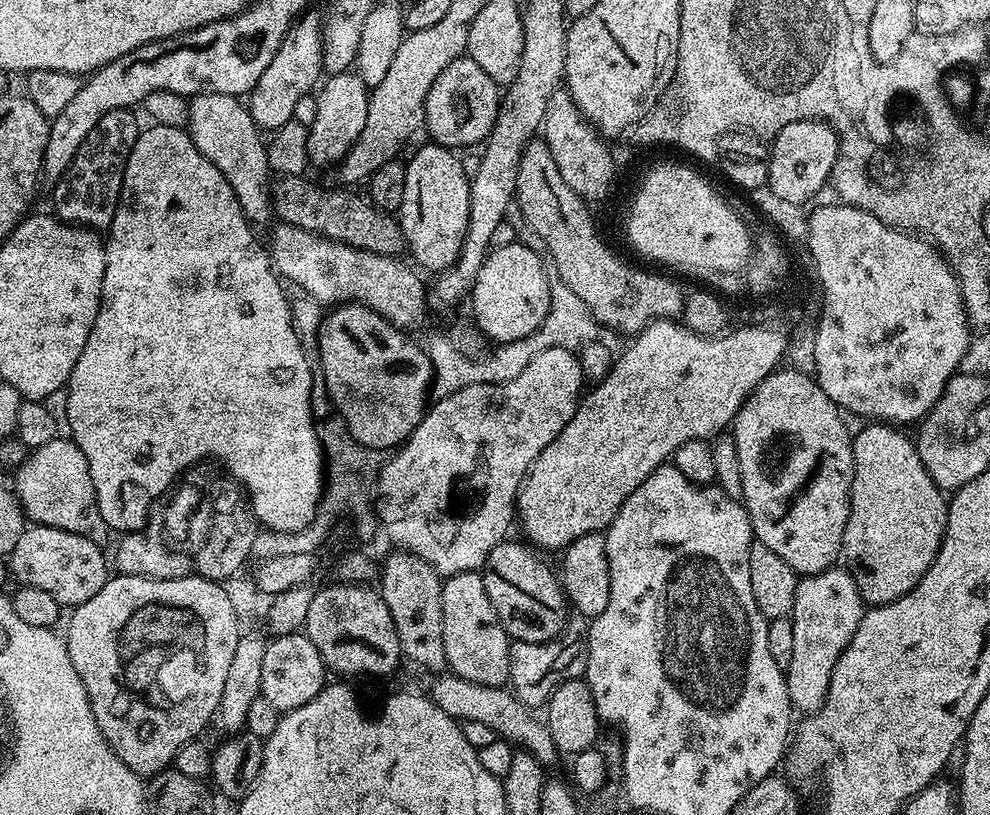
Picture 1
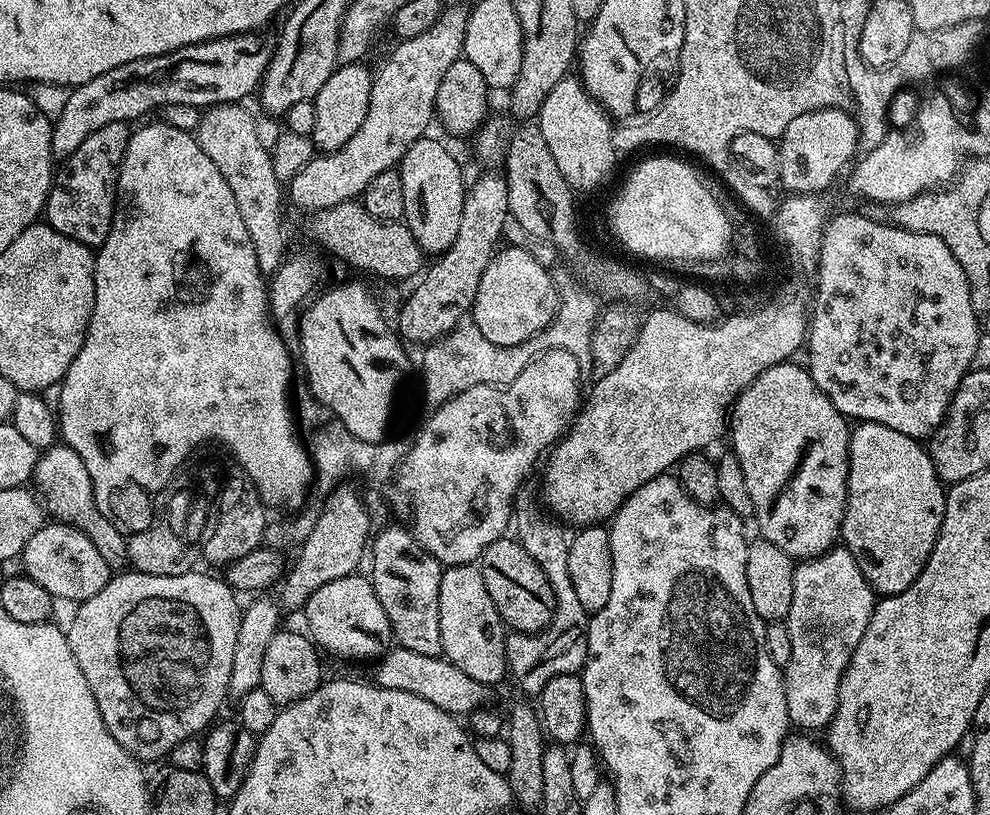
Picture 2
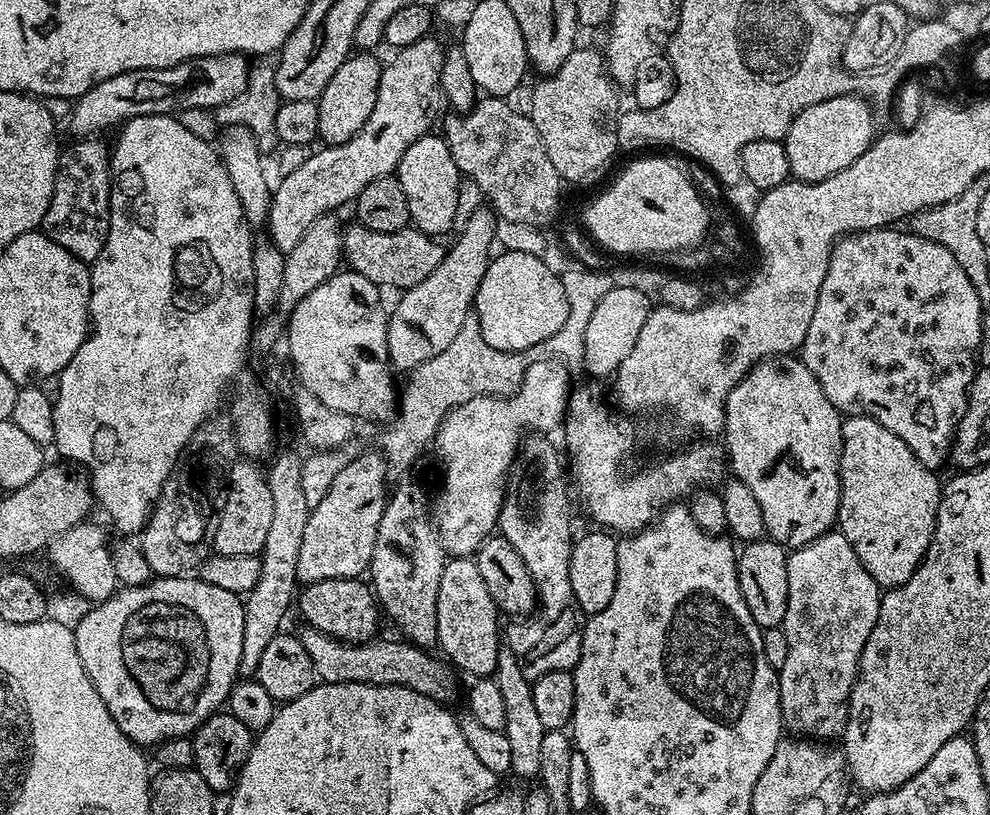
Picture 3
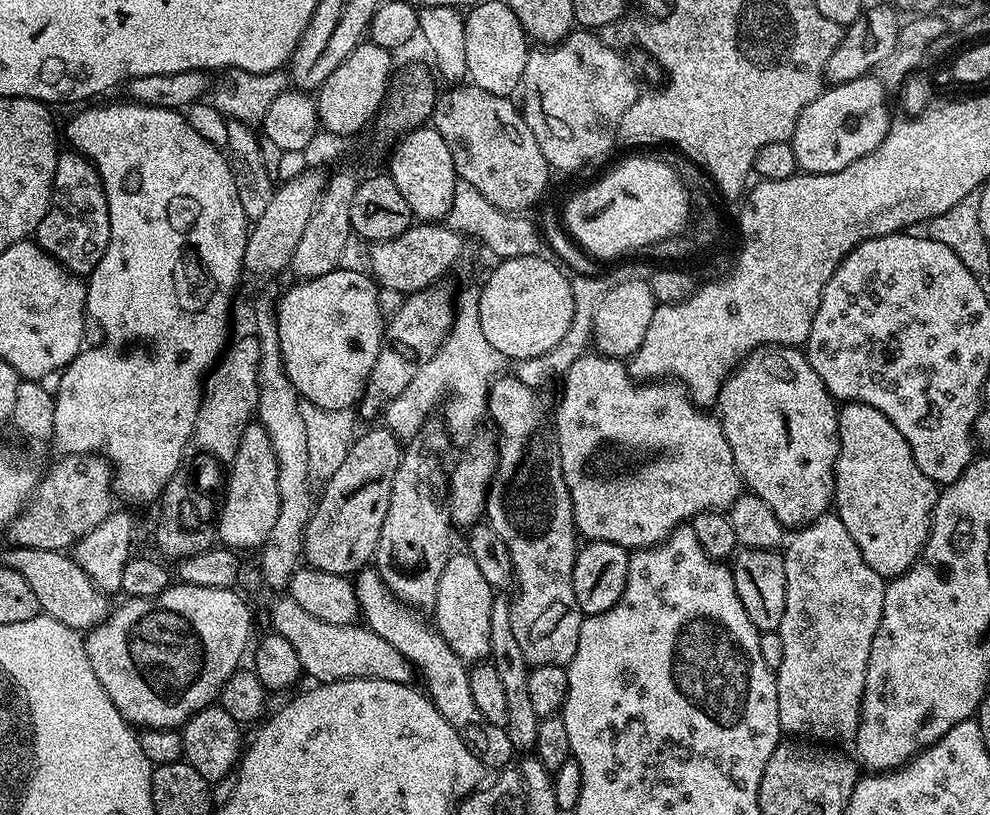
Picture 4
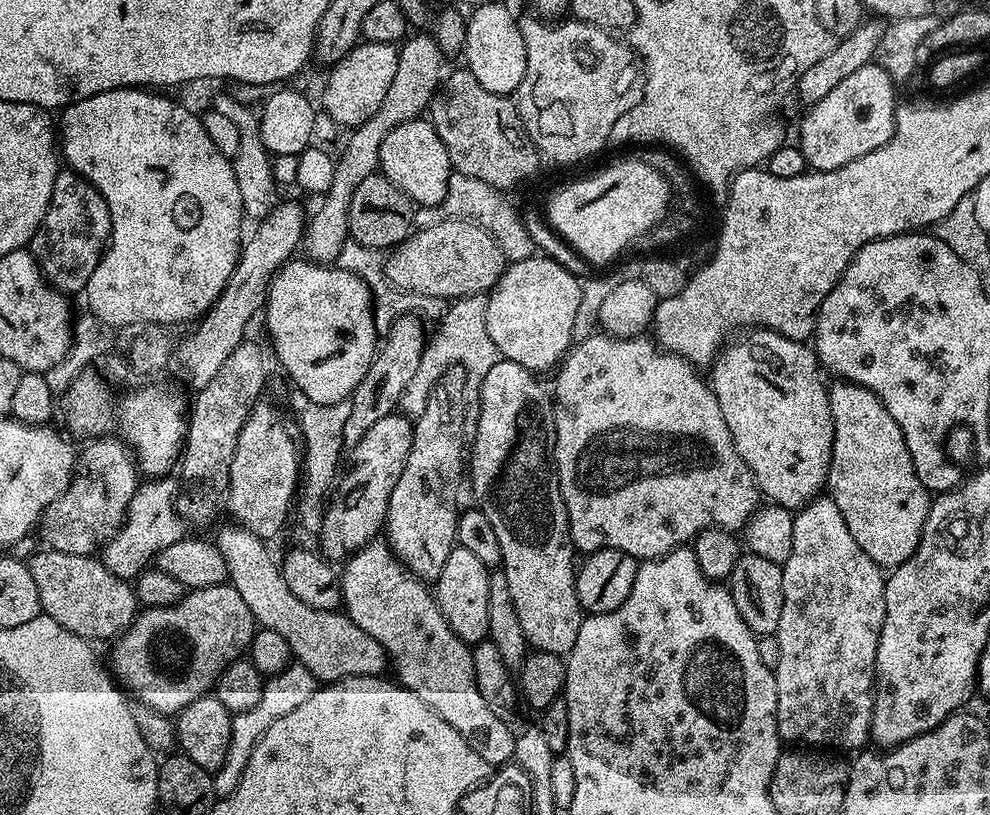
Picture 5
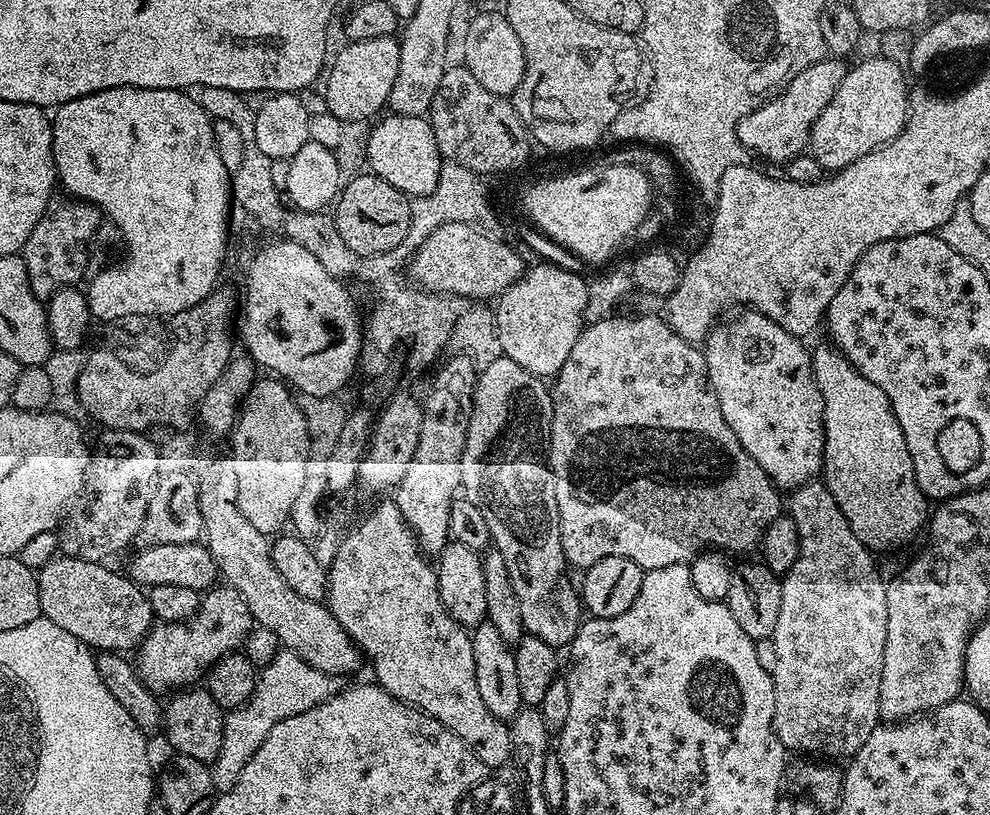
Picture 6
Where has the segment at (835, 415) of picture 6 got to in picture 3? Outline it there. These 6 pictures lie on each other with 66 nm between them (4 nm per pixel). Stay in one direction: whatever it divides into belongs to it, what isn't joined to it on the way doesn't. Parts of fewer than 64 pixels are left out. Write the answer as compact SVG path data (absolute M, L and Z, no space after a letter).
M848 416L844 420L842 454L838 461L838 530L848 539L850 546L854 546L858 562L866 566L866 574L870 574L870 578L874 578L881 589L896 588L907 582L928 553L942 495L942 480L936 476L939 475L933 469L918 462L910 446L906 446L898 434L890 434L890 430L886 430L886 426L874 418Z

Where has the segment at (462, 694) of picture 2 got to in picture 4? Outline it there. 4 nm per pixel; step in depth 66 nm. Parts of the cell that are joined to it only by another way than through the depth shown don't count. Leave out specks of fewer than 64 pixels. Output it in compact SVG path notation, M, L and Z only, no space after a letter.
M287 594L281 596L281 600L274 601L272 609L268 612L269 618L272 619L270 628L273 633L281 635L290 642L295 653L298 654L298 662L305 677L313 676L316 684L333 684L339 680L353 680L354 678L370 678L399 684L413 683L414 665L412 661L407 660L398 650L394 650L394 646L390 646L386 638L378 638L378 634L374 634L367 626L361 626L356 622L351 624L322 622L322 618L314 618L314 614L302 610L302 606L298 606L298 602L294 602L291 596Z

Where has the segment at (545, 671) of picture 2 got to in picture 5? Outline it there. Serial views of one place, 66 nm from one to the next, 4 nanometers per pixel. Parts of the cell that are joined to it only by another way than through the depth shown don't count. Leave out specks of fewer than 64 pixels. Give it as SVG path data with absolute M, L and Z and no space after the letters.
M503 358L497 359L490 370L478 381L480 388L480 413L476 416L476 437L470 440L470 463L467 465L466 472L472 475L472 496L475 507L480 509L482 514L490 522L494 530L494 538L498 538L500 547L500 564L502 571L506 574L506 586L510 586L510 598L514 602L514 614L518 616L518 623L522 626L522 634L526 638L529 649L538 652L549 652L555 656L567 657L569 650L578 642L578 630L582 619L582 609L578 602L576 593L576 569L577 565L572 564L574 549L572 540L568 536L568 515L564 499L560 493L560 483L556 477L556 466L554 463L554 400L548 392L539 384L537 377L526 366L518 366L518 362L510 362Z

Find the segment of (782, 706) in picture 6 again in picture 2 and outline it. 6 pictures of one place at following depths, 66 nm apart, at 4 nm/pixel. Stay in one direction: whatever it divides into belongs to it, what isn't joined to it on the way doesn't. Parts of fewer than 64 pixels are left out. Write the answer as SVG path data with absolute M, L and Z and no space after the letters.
M834 546L828 552L821 554L821 556L815 556L812 560L806 560L796 564L796 573L794 574L794 598L790 602L790 610L788 611L788 619L786 621L788 629L790 630L790 662L782 670L789 725L796 727L797 724L797 726L800 727L797 729L800 730L808 730L804 728L827 729L828 723L836 716L838 690L844 677L844 671L848 668L848 663L854 654L854 650L858 646L858 642L862 642L862 634L866 634L866 626L870 622L872 611L876 609L877 599L877 593L873 592L871 586L866 582L862 570L858 570L858 562L854 562L854 554L850 554L850 550L846 547Z

